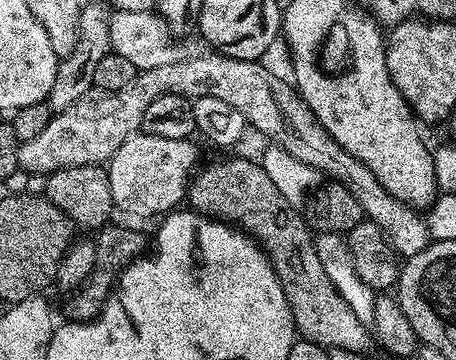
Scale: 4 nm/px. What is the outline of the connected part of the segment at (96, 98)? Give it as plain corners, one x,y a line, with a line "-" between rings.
216,52
210,55
203,58
189,56
175,64
142,70
131,85
119,92
90,89
66,110
54,113
47,128
43,128
43,132
35,136
35,140
27,140
18,145
20,169
29,174
48,176
63,168
100,166
108,163
109,157
117,151
119,144
123,144
123,140
127,140
127,136
141,130
143,112
151,108
151,100
164,94
183,96
190,100
215,96
215,100
231,104
231,108
245,117
252,129
254,126
276,145
291,152
295,160
303,160
303,164
315,168
324,177
326,174
326,179
346,186
362,205
365,218
381,229
389,245
402,259
415,256
430,245
429,226
424,217
414,207
395,200
379,184
379,180
375,180
375,174
369,168
347,153
319,125
311,108
307,108
301,95
288,81
280,82
267,67
261,66
265,64
260,61
235,60

